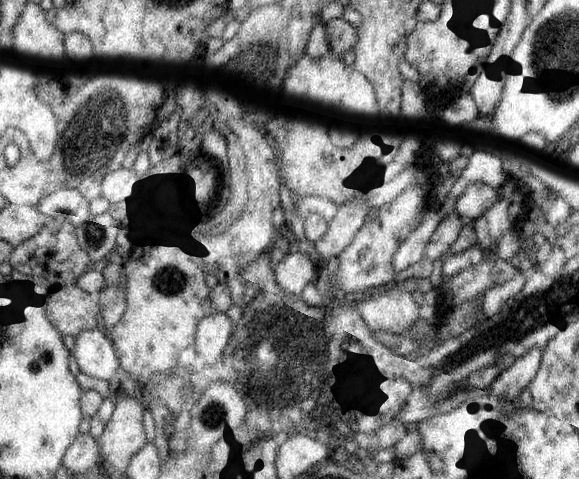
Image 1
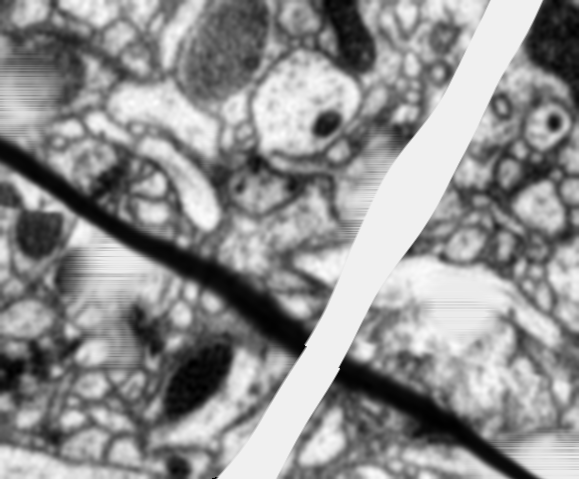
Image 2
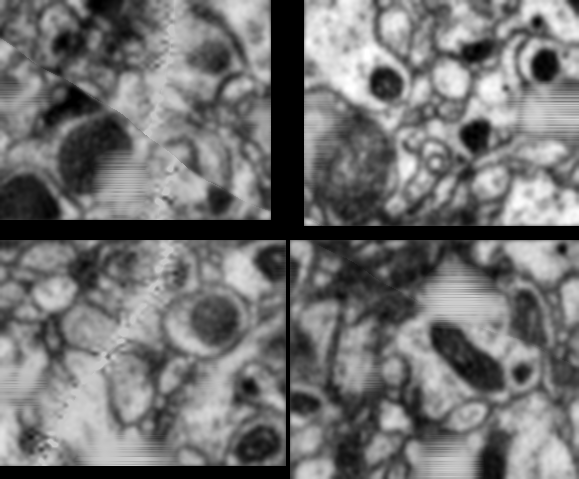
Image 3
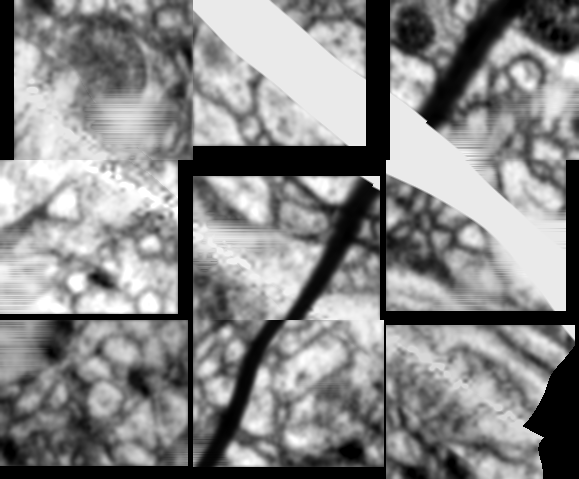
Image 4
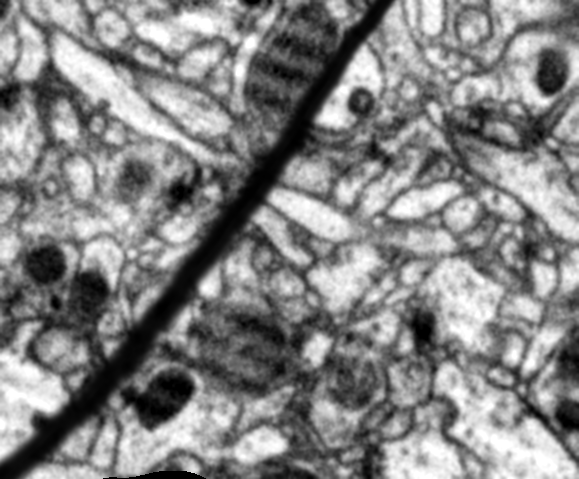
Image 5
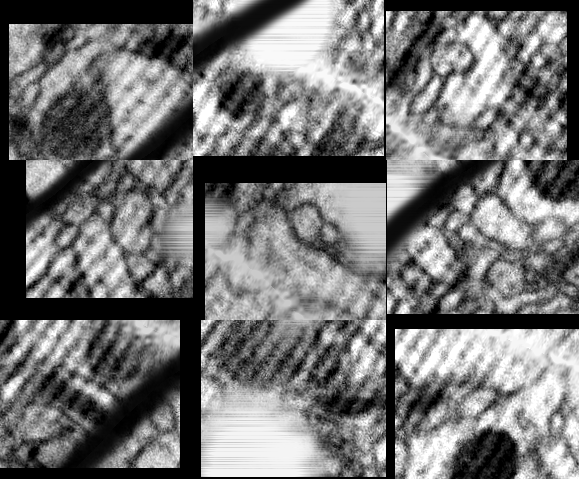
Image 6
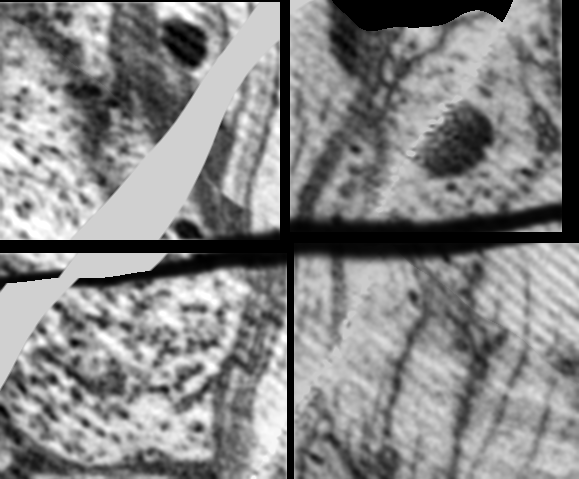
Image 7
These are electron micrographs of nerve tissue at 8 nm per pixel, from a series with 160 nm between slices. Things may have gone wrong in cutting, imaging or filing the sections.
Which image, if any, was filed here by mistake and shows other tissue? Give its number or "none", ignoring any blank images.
7

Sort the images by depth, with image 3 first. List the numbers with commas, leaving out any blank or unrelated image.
3, 6, 1, 5, 2, 4

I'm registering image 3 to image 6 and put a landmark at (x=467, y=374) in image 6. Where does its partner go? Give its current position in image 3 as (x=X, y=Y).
(x=482, y=372)

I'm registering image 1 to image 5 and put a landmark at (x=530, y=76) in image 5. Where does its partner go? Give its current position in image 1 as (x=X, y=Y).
(x=526, y=105)

